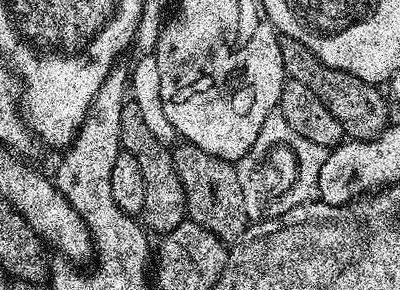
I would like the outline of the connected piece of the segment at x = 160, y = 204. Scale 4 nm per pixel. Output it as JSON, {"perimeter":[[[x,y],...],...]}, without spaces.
{"perimeter":[[[133,100],[123,105],[118,141],[121,149],[136,159],[144,176],[144,208],[140,215],[143,227],[150,232],[155,230],[158,236],[174,230],[186,218],[186,193],[180,184],[180,176],[176,176],[173,153],[158,142],[156,136],[152,136],[148,124],[144,124],[144,116],[140,116],[140,108],[136,108]]]}

